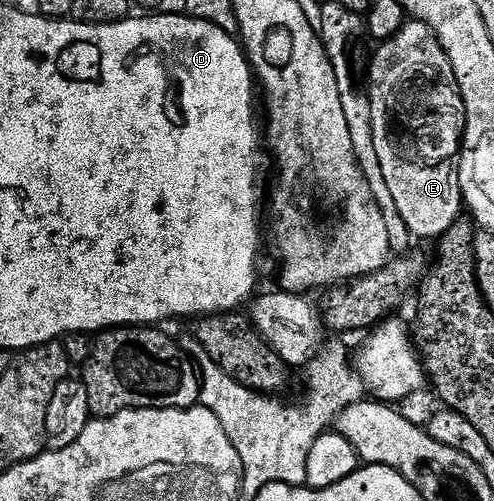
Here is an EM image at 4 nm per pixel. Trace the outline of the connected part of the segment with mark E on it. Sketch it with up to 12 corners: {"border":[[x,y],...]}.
{"border":[[407,20],[370,61],[372,131],[415,238],[463,216],[466,108]]}

